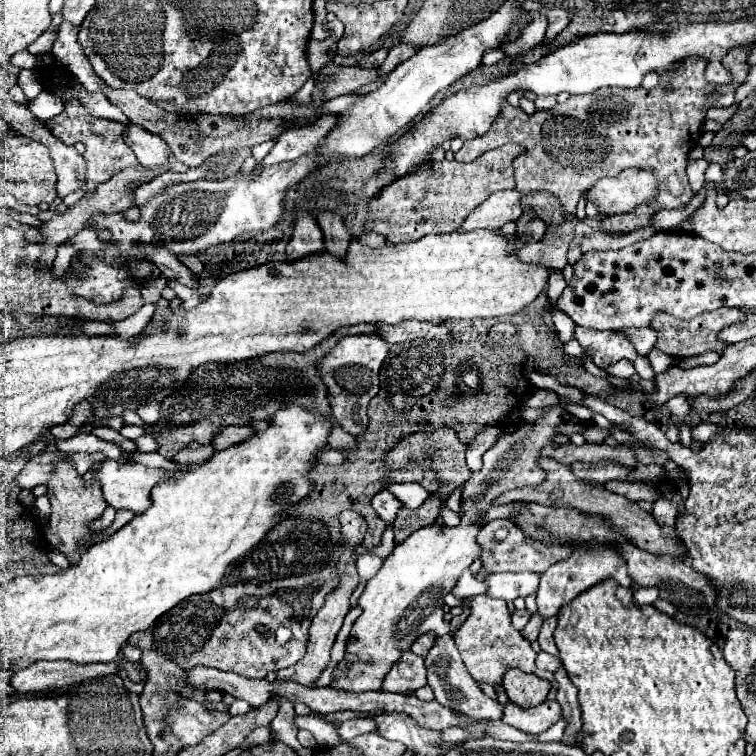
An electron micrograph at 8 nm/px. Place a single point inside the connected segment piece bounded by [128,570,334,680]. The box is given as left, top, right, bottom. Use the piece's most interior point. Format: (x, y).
(233, 628)

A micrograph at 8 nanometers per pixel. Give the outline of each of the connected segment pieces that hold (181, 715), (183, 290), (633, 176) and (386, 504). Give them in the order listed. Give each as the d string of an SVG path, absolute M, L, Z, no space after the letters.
M186 700L182 702L182 706L172 708L166 720L184 746L196 746L202 738L218 730L218 726L226 724L230 720L230 714L208 710L196 700Z
M168 280L168 286L176 292L176 296L182 300L184 308L194 308L198 302L200 302L200 296L198 296L198 290L196 288L188 288L184 284L180 284L178 280Z
M628 168L614 178L600 180L584 198L600 204L600 214L622 214L656 198L656 186L658 174L652 168Z
M380 490L376 494L376 498L372 500L372 508L386 522L386 526L390 526L396 518L396 512L402 508L402 502L394 494L390 494L388 490Z

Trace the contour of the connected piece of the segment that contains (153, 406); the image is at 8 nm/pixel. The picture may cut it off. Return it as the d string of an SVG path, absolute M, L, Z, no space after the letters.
M148 402L148 404L140 406L140 408L136 410L136 414L138 414L146 424L154 424L154 422L158 420L158 408L160 408L158 402Z

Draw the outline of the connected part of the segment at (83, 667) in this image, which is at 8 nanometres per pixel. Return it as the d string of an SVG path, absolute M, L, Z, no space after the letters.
M122 658L122 662L108 662L108 664L74 664L68 660L40 660L30 664L28 668L20 668L12 676L12 686L18 694L26 692L42 692L42 690L62 690L82 680L108 676L118 672L118 668L126 668L132 680L142 680L146 672L138 668L138 664L130 664Z

